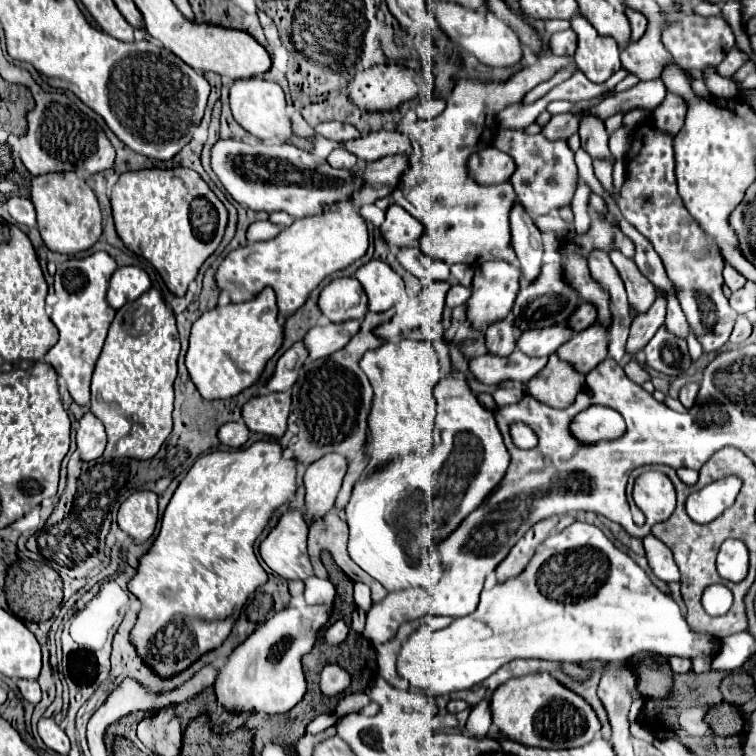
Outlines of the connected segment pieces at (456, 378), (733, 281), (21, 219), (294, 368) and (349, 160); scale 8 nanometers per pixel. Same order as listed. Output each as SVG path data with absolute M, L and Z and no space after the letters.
M452 370L450 376L444 376L438 382L438 386L434 388L434 396L438 402L438 414L434 426L434 444L430 452L422 456L402 456L388 462L386 466L376 468L370 474L362 474L360 480L354 484L350 502L346 506L346 518L350 528L348 552L352 560L372 578L376 578L388 592L424 584L424 570L420 566L420 560L416 560L420 552L420 546L416 542L416 530L420 526L434 524L434 540L446 540L462 524L462 520L488 498L488 494L500 484L510 466L510 452L498 430L496 418L472 394L464 374Z
M724 266L724 282L726 282L726 286L728 286L730 290L738 290L738 288L744 286L746 278L740 276L732 266Z
M12 196L8 200L8 212L10 216L18 222L18 224L26 224L26 226L36 226L36 212L34 206L28 198L22 196Z
M302 342L294 344L290 350L286 350L278 360L272 378L266 382L266 388L270 392L284 392L284 390L292 388L292 384L298 378L298 370L300 370L302 362L306 360L306 356L308 354L306 354L306 348L302 346Z
M336 148L330 152L328 156L328 164L332 168L346 168L346 170L352 170L356 164L358 164L358 158L350 152L346 152L344 148Z

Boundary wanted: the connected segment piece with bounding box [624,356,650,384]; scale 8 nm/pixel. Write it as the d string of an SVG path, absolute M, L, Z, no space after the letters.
M636 356L630 358L630 362L624 366L624 372L626 372L626 376L630 376L632 380L636 380L638 384L644 384L644 382L650 380L650 374L648 374L648 372L644 370L644 366L636 360Z

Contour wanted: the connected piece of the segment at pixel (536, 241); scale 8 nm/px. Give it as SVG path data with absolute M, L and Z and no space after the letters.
M514 200L510 210L510 236L522 274L528 282L532 282L538 276L542 264L542 232L518 200Z

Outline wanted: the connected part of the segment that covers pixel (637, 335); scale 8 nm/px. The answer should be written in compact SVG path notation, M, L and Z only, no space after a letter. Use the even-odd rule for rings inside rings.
M658 292L656 300L652 304L652 308L644 314L638 314L632 320L630 326L630 336L628 336L628 344L626 344L626 352L628 354L638 354L642 350L642 346L646 346L646 342L656 334L656 330L664 324L666 318L666 294Z

